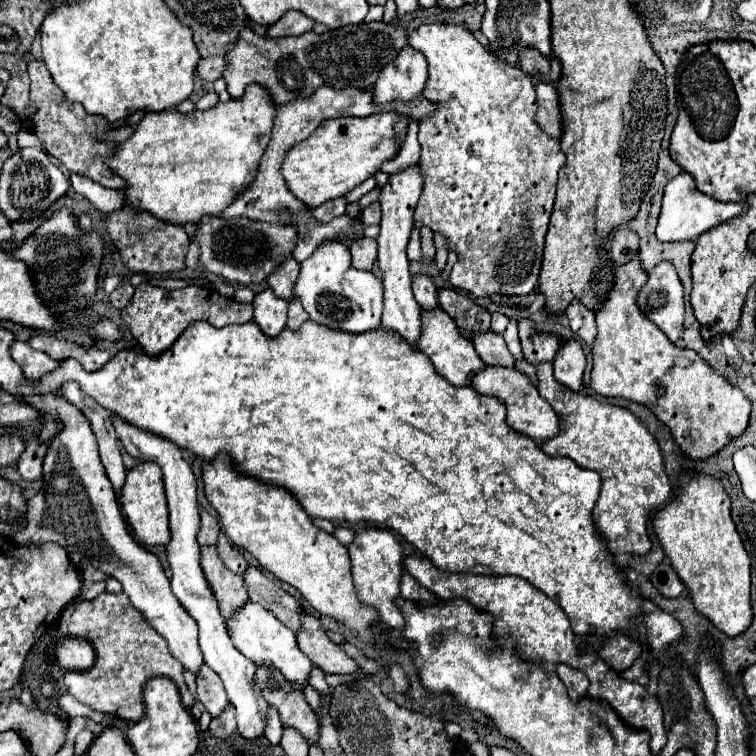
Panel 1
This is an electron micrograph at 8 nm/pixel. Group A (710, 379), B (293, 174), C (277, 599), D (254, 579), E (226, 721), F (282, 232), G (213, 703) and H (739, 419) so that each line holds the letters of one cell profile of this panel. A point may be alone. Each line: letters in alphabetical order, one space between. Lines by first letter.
A H
B
C D
E
F
G

